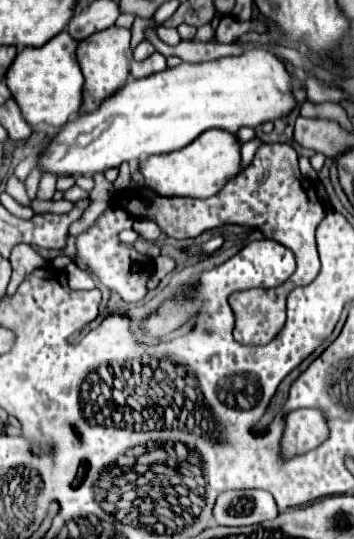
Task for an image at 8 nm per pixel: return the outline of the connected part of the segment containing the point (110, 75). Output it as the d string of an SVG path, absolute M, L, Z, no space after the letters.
M112 26L104 32L92 34L90 38L78 42L78 62L82 68L82 74L86 78L86 102L82 104L82 112L94 110L102 98L108 98L118 90L118 86L124 86L130 76L130 62L132 62L132 48L130 48L132 30L130 28L118 28Z

